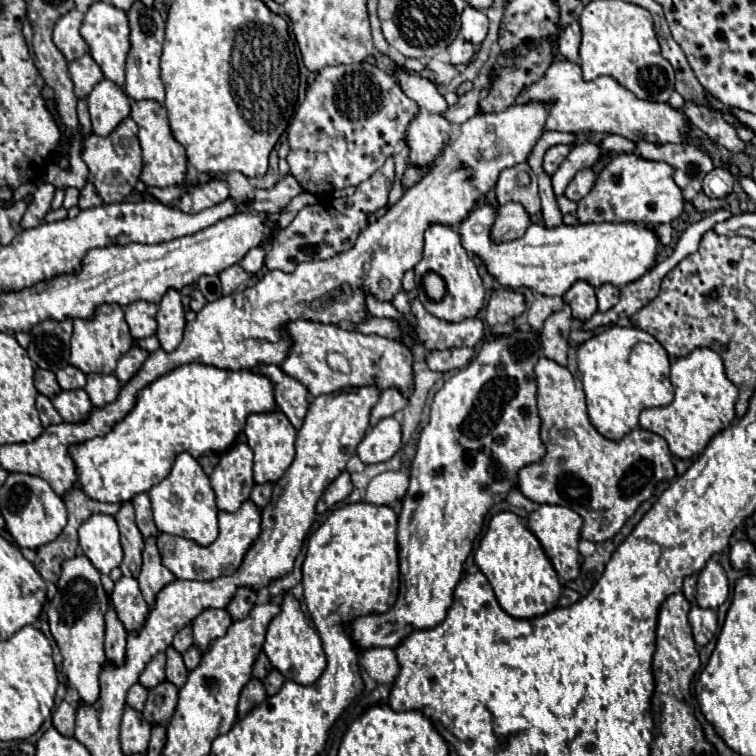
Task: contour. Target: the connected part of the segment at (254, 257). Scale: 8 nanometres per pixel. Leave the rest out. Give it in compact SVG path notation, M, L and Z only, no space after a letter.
M259 247L259 249L251 249L251 253L247 253L247 257L243 257L243 261L239 265L249 275L253 275L263 267L263 259L265 259L265 247Z

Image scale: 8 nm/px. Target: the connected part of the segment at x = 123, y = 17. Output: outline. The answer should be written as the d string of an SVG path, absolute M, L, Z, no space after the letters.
M105 1L93 3L85 13L85 19L81 25L81 37L89 45L89 55L101 67L103 77L113 81L117 87L123 87L123 81L125 81L125 61L131 49L129 35L131 35L131 29L129 29L127 13L119 7L113 7L113 3L105 3Z

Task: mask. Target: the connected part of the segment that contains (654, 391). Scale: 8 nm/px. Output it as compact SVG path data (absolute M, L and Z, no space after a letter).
M607 327L593 335L577 349L577 365L581 373L583 391L587 395L587 413L595 429L607 439L621 439L639 425L639 413L649 407L669 405L673 401L673 385L669 379L669 357L659 341L637 327Z

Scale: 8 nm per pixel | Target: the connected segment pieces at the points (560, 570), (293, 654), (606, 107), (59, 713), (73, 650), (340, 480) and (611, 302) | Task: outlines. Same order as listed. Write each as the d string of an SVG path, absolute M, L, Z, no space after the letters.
M539 505L539 509L531 511L527 517L527 527L531 529L531 533L539 539L545 555L549 557L551 565L555 567L557 575L563 581L571 581L579 575L579 529L583 525L583 519L569 507L561 507L561 505Z
M285 595L283 603L281 603L281 613L269 623L263 651L269 657L271 665L285 679L295 681L299 685L313 685L321 677L321 673L325 671L325 665L327 665L319 633L309 625L299 603L291 595Z
M553 61L547 73L525 87L515 105L527 103L549 103L549 117L545 123L545 131L563 131L563 133L613 133L631 141L659 141L659 143L679 143L685 141L687 133L687 117L671 109L667 103L651 103L639 101L631 91L623 89L611 77L597 77L593 81L585 81L581 77L581 67L571 61Z
M63 701L53 711L53 727L65 737L73 737L73 731L75 731L75 709L67 701Z
M73 557L63 563L63 573L57 583L57 595L49 603L47 619L51 635L63 657L63 677L69 689L79 693L79 701L93 705L99 699L99 675L107 663L103 643L105 643L105 613L107 613L107 593L101 585L99 571L87 561L87 557Z
M343 471L343 473L327 487L327 491L323 493L321 501L323 501L327 507L333 507L335 503L341 503L349 493L351 493L351 479L349 479L349 473Z
M601 285L595 289L597 299L599 299L599 311L605 313L611 307L615 307L619 303L619 289L615 285Z

